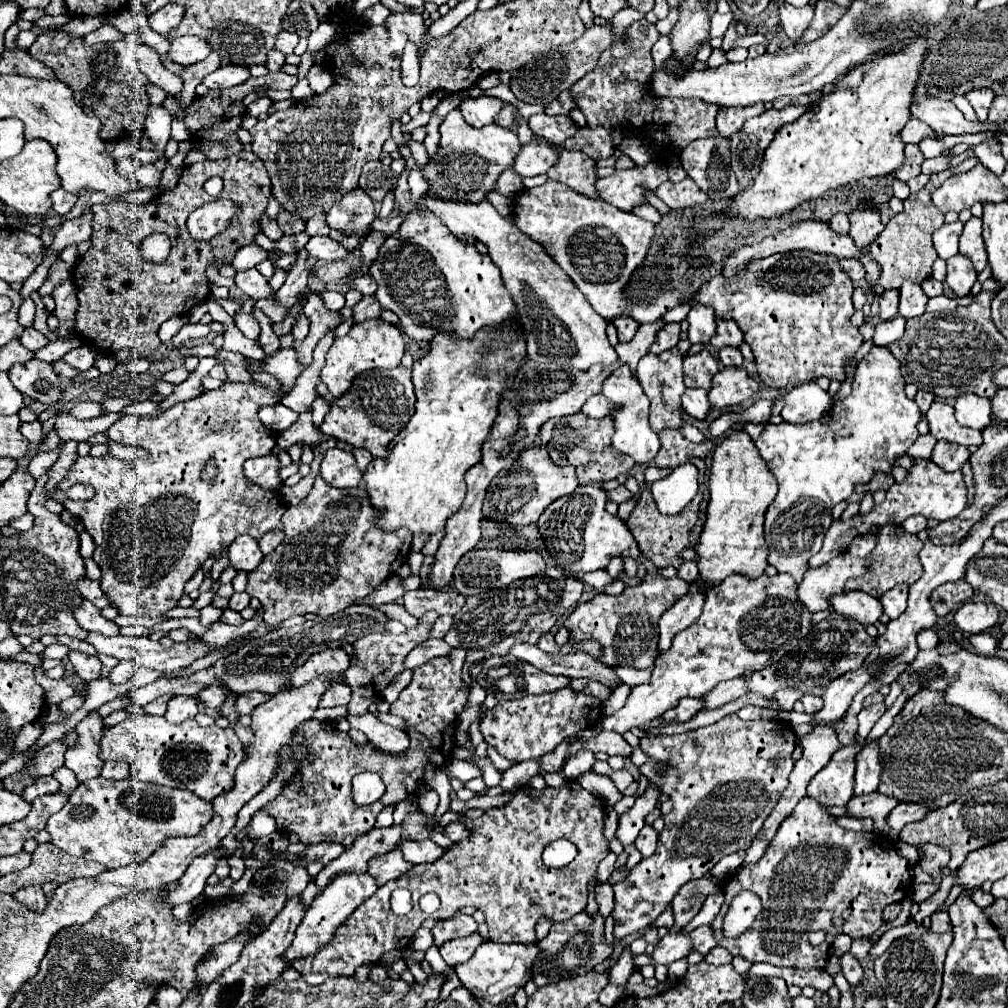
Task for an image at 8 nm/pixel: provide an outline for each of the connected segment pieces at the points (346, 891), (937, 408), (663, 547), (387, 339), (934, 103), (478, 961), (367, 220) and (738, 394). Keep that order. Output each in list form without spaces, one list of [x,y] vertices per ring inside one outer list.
[[[341,873],[337,875],[311,903],[311,907],[305,911],[305,917],[301,921],[301,925],[295,931],[295,939],[291,943],[291,947],[283,953],[283,961],[289,965],[295,959],[303,959],[305,955],[311,955],[315,951],[319,951],[319,947],[331,943],[331,939],[335,937],[335,931],[345,923],[347,917],[353,915],[355,907],[359,907],[365,899],[369,899],[373,893],[377,891],[377,883],[371,875],[367,873]]]
[[[935,399],[925,417],[929,421],[929,429],[935,439],[959,443],[965,447],[981,443],[981,431],[959,425],[953,415],[953,407],[943,399]]]
[[[643,487],[641,491],[641,499],[637,503],[637,507],[633,509],[629,521],[627,521],[627,527],[629,531],[633,533],[635,541],[639,543],[639,549],[641,553],[651,561],[655,563],[657,567],[665,569],[665,567],[681,567],[683,559],[679,557],[679,553],[687,547],[691,547],[691,531],[695,527],[695,523],[698,519],[699,506],[703,499],[701,490],[693,498],[693,501],[681,512],[679,515],[668,516],[661,515],[655,507],[655,501],[651,497],[651,491],[647,487]]]
[[[367,319],[363,323],[355,323],[343,339],[337,339],[331,345],[327,361],[321,369],[321,381],[327,385],[333,397],[339,397],[351,387],[351,381],[359,373],[367,369],[395,369],[397,365],[401,365],[403,355],[405,355],[405,341],[399,327],[385,323],[383,319]]]
[[[929,93],[911,103],[911,117],[927,123],[939,139],[945,135],[957,135],[957,133],[995,131],[995,125],[991,125],[989,121],[971,123],[963,117],[963,113],[951,101],[943,101]]]
[[[485,941],[477,947],[473,957],[461,965],[455,965],[455,973],[461,979],[461,985],[469,989],[477,999],[483,999],[491,1005],[499,1005],[507,997],[513,997],[519,987],[523,987],[531,979],[531,963],[537,957],[539,947],[533,945],[519,945],[519,943],[495,943]]]
[[[363,189],[349,191],[339,203],[335,203],[327,213],[327,225],[341,231],[343,235],[367,233],[375,221],[373,201]]]
[[[721,369],[711,381],[711,391],[707,393],[711,407],[721,409],[729,405],[741,405],[757,393],[757,381],[747,375],[745,369]]]

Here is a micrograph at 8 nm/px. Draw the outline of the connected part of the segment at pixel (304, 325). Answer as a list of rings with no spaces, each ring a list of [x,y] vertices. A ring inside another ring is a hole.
[[[301,313],[291,333],[293,333],[293,337],[295,337],[295,339],[305,339],[305,335],[307,335],[307,331],[309,331],[309,319],[307,319],[307,317],[305,317],[305,315]]]

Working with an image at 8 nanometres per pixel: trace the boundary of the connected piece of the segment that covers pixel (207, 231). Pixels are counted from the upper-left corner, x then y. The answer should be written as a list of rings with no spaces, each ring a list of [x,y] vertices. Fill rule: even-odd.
[[[215,199],[211,203],[205,203],[203,207],[195,209],[189,219],[187,227],[193,239],[207,241],[219,235],[227,229],[233,215],[239,213],[239,205],[231,203],[231,199]]]

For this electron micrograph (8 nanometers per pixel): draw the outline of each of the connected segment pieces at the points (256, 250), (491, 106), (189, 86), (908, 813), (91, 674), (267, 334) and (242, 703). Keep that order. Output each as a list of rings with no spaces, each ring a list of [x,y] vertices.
[[[245,245],[233,257],[233,267],[235,267],[235,271],[247,271],[247,269],[255,267],[257,263],[265,261],[267,255],[269,253],[265,249],[261,249],[259,245]]]
[[[477,97],[477,99],[467,99],[459,105],[465,121],[471,127],[485,127],[485,125],[493,125],[495,117],[499,115],[499,111],[503,109],[503,101],[495,99],[495,97]]]
[[[211,53],[205,61],[187,67],[187,71],[183,73],[183,95],[181,95],[181,99],[179,99],[179,101],[175,101],[175,99],[165,99],[163,107],[167,107],[167,109],[173,113],[173,117],[175,117],[175,111],[179,111],[179,107],[187,107],[187,105],[193,101],[193,97],[195,97],[195,87],[203,81],[205,75],[213,73],[213,71],[219,67],[219,63],[221,63],[221,57],[215,55],[215,53]]]
[[[899,803],[891,815],[887,815],[887,825],[893,833],[899,833],[903,829],[903,825],[907,823],[913,823],[913,821],[919,821],[927,815],[927,811],[919,805],[913,805],[913,803]]]
[[[71,651],[71,653],[69,653],[69,661],[73,663],[73,667],[77,669],[77,673],[79,673],[81,679],[85,679],[85,681],[99,679],[103,663],[101,663],[97,657],[89,657],[89,655],[83,655],[83,653],[77,653],[77,651]]]
[[[256,307],[253,309],[253,314],[260,324],[259,344],[267,355],[272,355],[281,348],[280,339],[272,329],[273,322]]]
[[[251,691],[251,693],[239,695],[237,697],[237,703],[235,703],[235,711],[239,715],[249,715],[255,705],[261,705],[267,699],[269,699],[269,695],[267,693],[259,693],[259,691]]]

